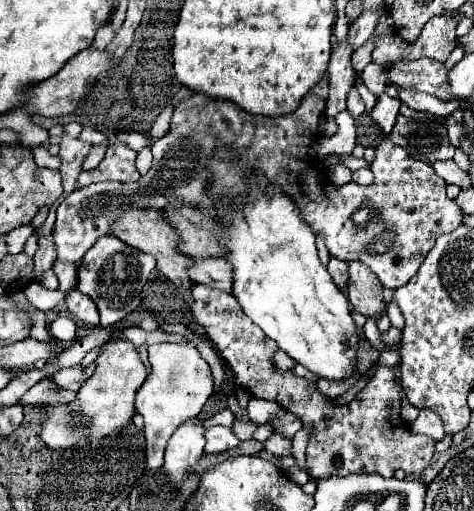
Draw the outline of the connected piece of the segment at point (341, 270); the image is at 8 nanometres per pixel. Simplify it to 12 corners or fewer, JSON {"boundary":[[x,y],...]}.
{"boundary":[[331,258],[327,270],[341,290],[349,280],[347,262]]}

